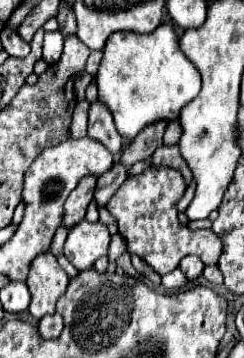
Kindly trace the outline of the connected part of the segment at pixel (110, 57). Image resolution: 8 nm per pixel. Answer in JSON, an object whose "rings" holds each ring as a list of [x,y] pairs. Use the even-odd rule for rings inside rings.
{"rings":[[[164,23],[148,35],[130,31],[110,35],[104,47],[100,69],[96,73],[96,85],[98,99],[112,113],[120,137],[124,141],[134,141],[146,125],[160,119],[178,119],[180,109],[198,95],[200,75],[182,55],[174,27]]]}

